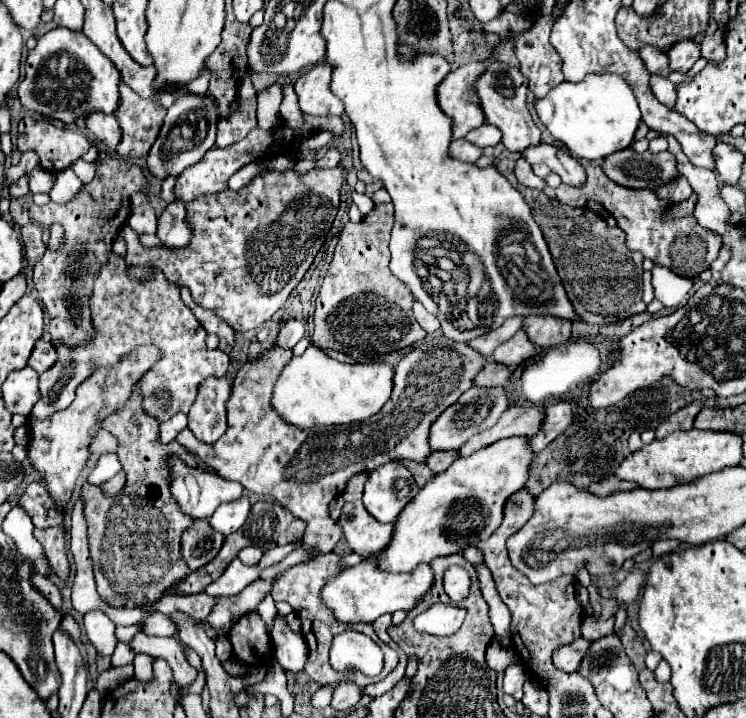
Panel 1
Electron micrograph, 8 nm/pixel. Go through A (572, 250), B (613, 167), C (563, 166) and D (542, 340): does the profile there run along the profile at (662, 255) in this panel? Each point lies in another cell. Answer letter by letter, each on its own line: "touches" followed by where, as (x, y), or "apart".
A: touches (561, 202)
B: touches (621, 184)
C: touches (581, 184)
D: apart

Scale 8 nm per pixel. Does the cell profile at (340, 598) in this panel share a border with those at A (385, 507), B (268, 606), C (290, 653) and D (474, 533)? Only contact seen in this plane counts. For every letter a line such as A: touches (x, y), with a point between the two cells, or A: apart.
A: apart
B: apart
C: apart
D: touches (398, 572)

